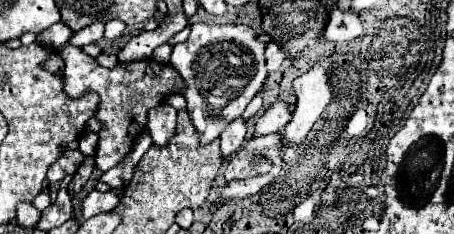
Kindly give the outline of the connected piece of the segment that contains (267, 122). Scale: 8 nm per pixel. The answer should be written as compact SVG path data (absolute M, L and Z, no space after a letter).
M283 101L277 105L271 105L255 123L255 133L253 137L263 137L269 133L281 133L281 129L289 123L291 117L291 107L287 107Z

